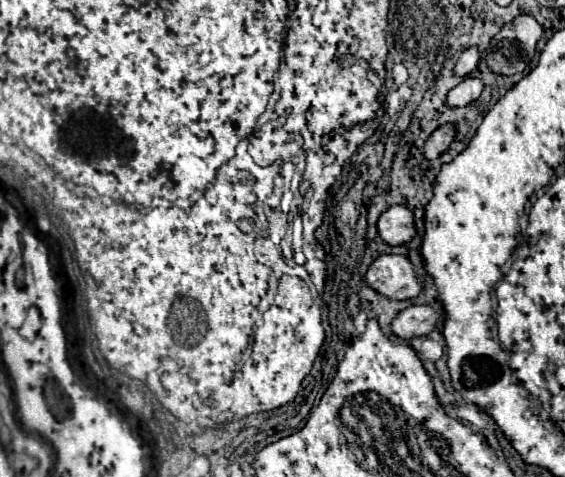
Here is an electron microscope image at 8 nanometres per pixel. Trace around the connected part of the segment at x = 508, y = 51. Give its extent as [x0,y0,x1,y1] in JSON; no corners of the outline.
[486,15,544,75]

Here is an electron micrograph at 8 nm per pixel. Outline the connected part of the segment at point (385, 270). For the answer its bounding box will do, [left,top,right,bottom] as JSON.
[366,255,424,299]

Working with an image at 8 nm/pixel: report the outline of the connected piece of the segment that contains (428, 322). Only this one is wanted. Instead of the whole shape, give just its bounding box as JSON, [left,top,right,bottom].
[392,305,438,339]

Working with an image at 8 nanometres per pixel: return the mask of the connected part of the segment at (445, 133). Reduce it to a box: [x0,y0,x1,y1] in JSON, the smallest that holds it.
[424,123,456,159]

